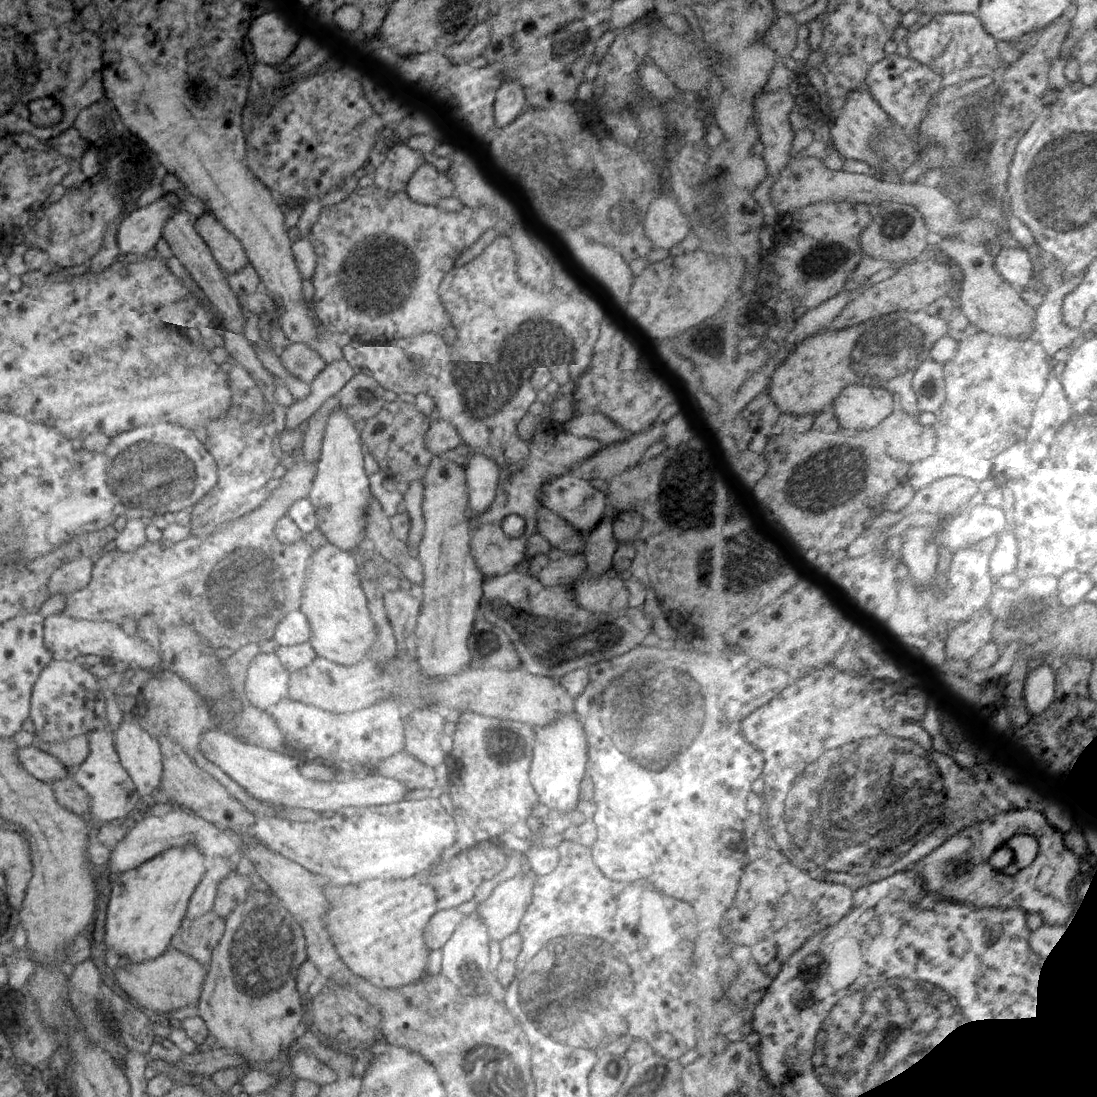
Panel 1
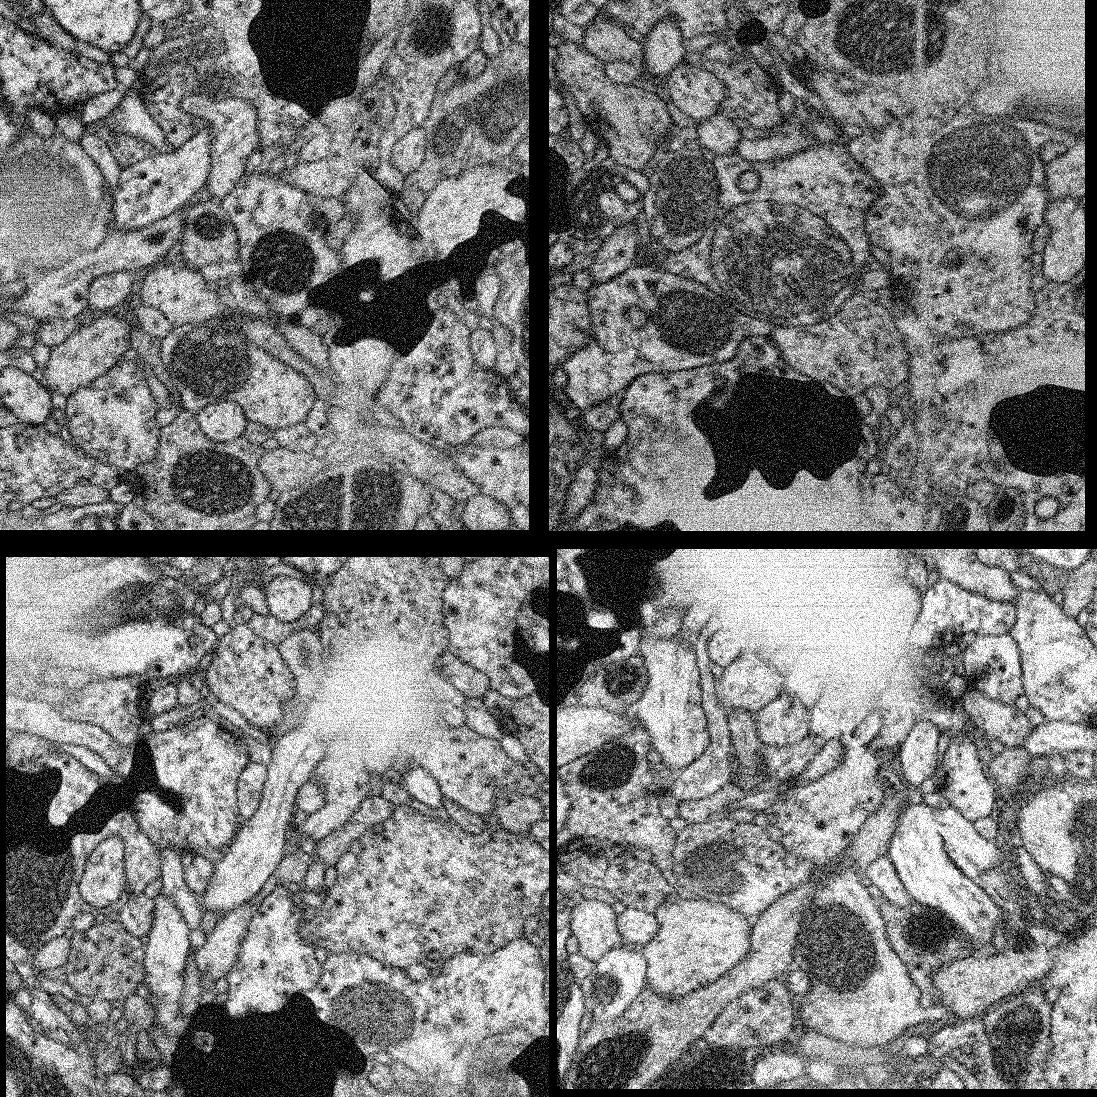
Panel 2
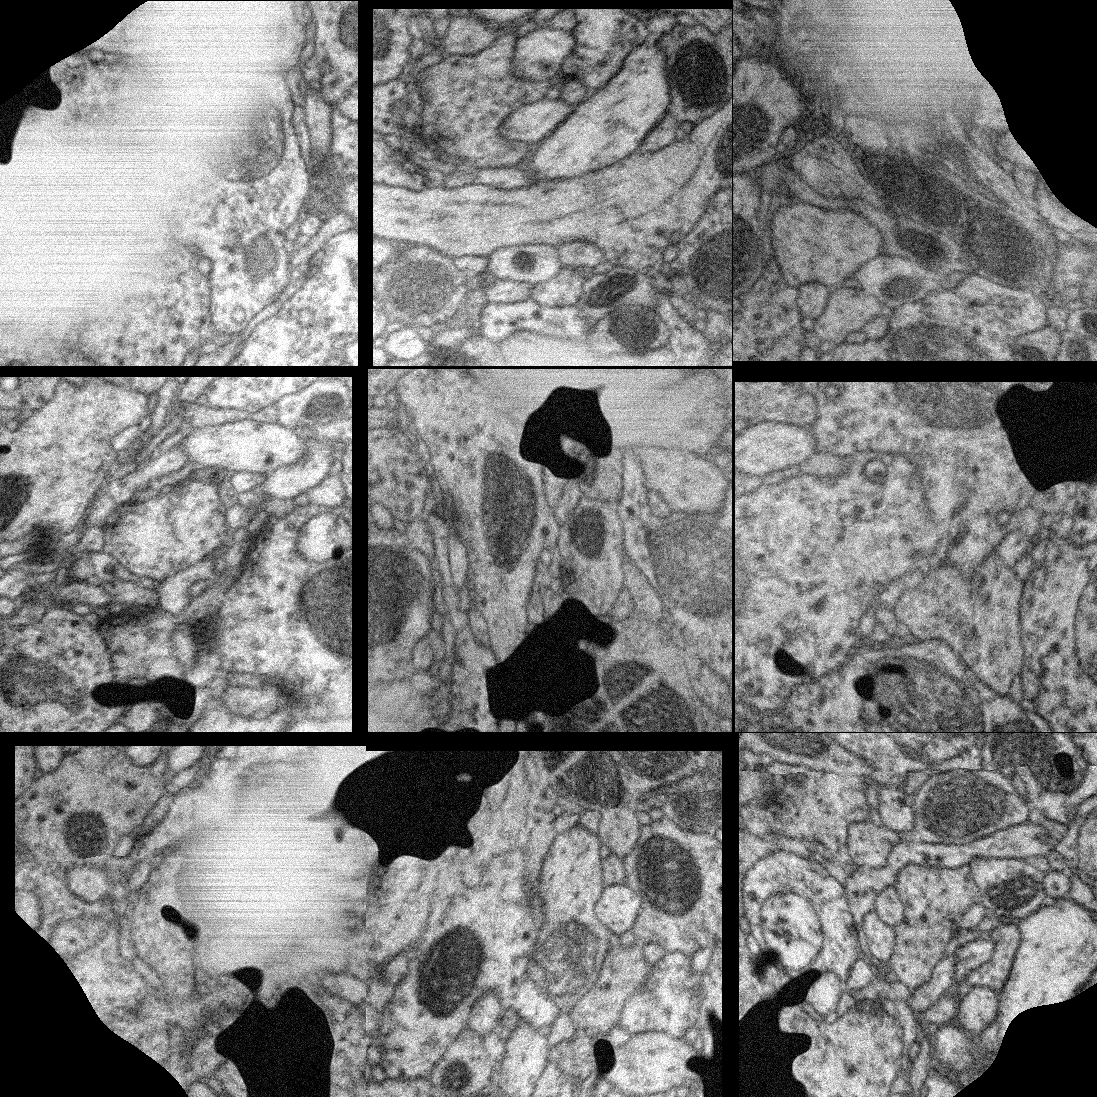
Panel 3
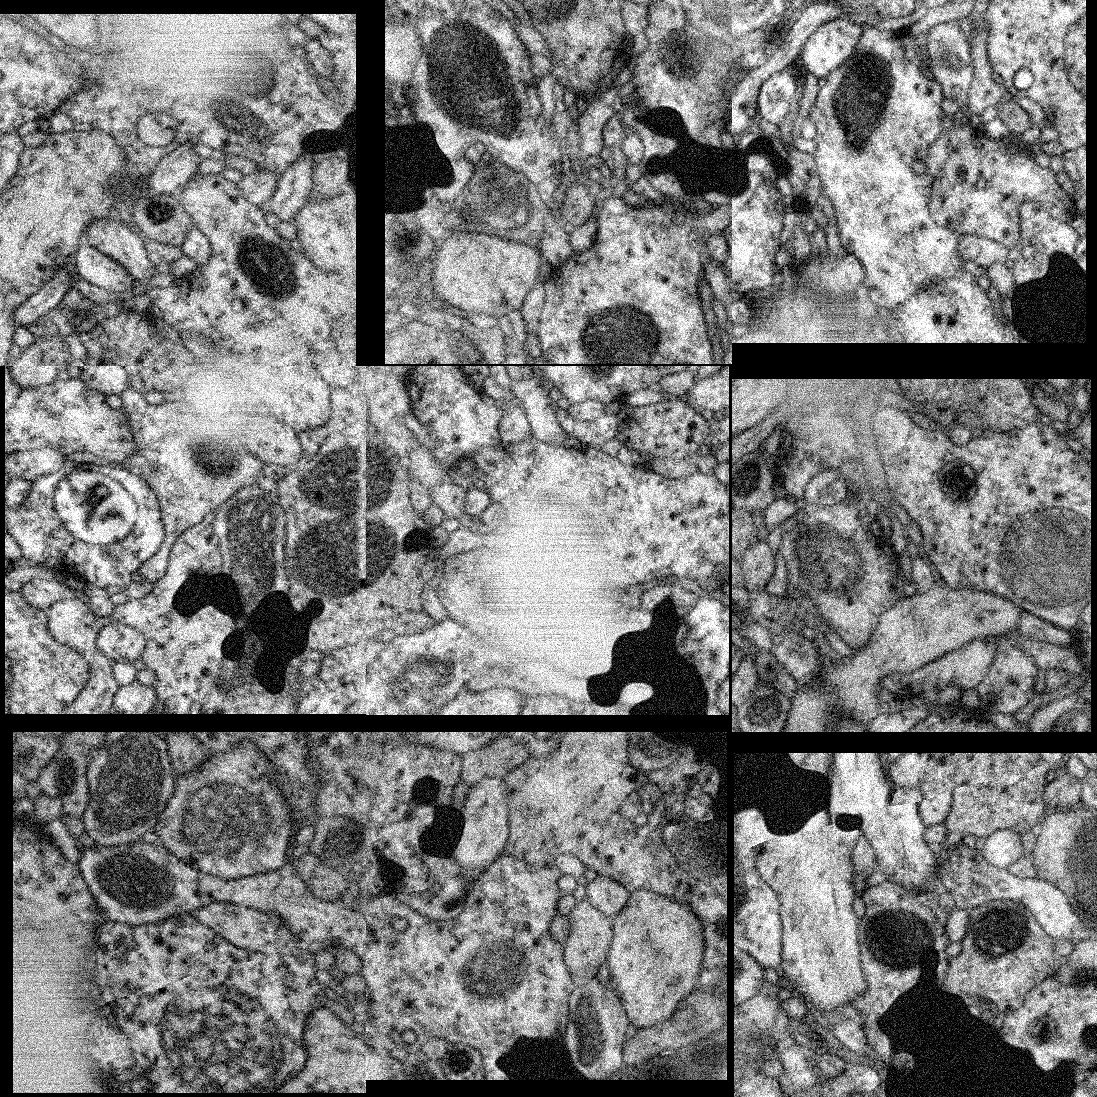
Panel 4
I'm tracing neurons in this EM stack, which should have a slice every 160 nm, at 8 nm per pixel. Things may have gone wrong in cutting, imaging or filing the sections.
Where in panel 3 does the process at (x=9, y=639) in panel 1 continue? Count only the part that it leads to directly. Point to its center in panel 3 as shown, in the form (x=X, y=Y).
(x=353, y=35)

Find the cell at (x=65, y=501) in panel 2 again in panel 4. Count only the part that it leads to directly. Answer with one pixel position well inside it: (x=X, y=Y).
(x=31, y=465)

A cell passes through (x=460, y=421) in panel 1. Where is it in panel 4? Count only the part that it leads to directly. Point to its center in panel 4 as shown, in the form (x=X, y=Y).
(x=625, y=324)

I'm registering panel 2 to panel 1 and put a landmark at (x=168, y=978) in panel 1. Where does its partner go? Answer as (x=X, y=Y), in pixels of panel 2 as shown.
(x=953, y=989)

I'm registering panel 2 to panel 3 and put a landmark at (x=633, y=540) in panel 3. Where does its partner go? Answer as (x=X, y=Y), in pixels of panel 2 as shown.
(x=1037, y=114)

